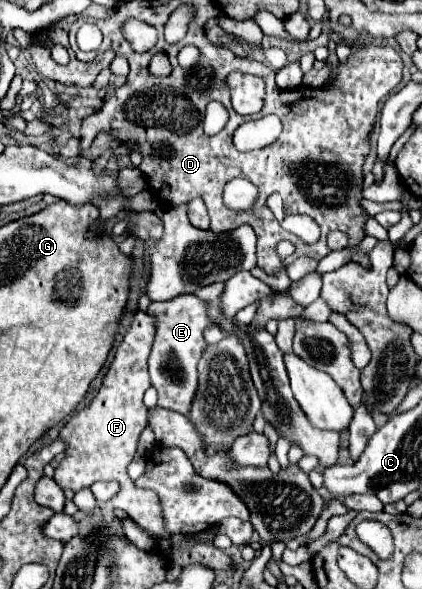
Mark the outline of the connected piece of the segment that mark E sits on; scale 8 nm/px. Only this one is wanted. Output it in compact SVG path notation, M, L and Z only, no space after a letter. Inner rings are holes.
M184 294L166 302L152 302L146 310L156 318L156 338L148 358L150 380L158 392L158 408L166 408L178 414L188 414L190 404L198 388L198 360L206 348L202 330L214 326L208 320L208 304L198 300L194 294Z

